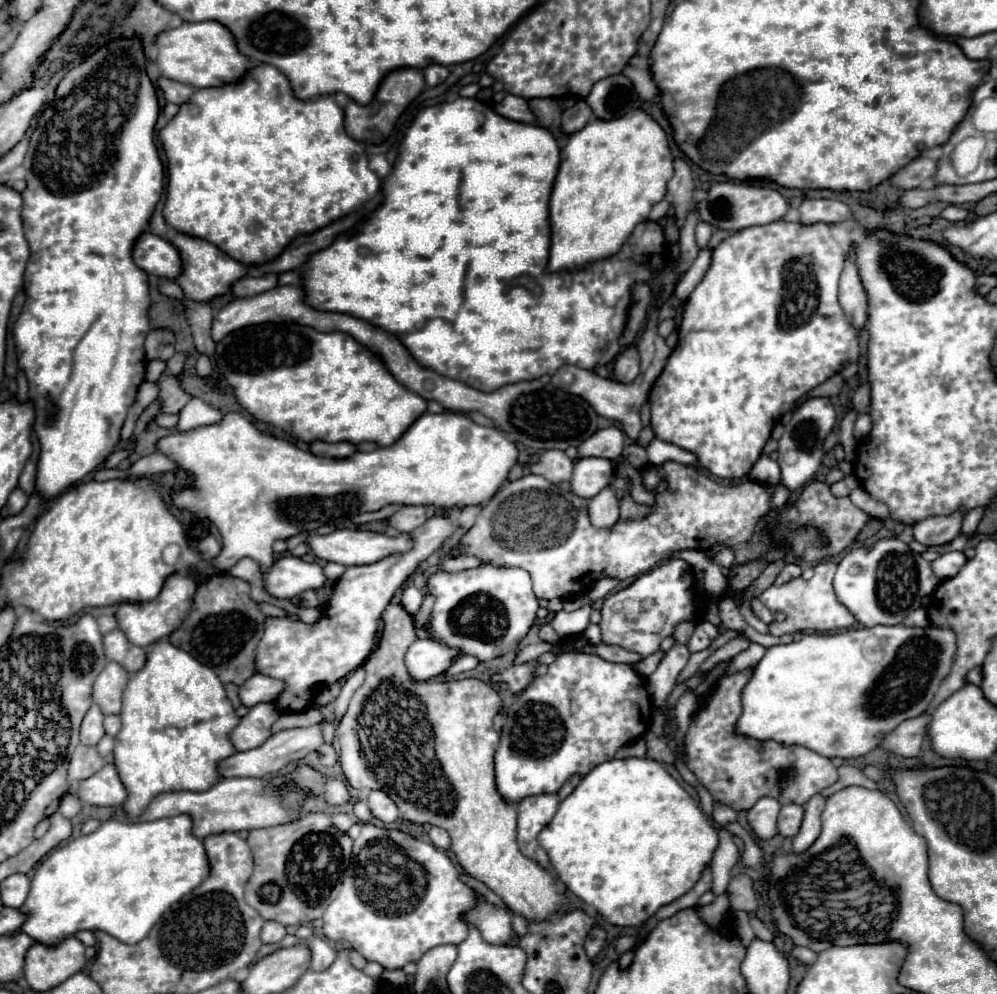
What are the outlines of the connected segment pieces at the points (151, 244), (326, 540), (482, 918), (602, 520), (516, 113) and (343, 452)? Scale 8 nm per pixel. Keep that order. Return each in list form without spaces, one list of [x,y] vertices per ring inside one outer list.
[[[150,231],[138,235],[132,249],[132,259],[140,269],[156,277],[176,279],[182,271],[176,247],[168,239],[158,237]]]
[[[336,529],[330,535],[310,535],[308,545],[314,551],[316,557],[342,563],[346,567],[350,565],[368,565],[376,563],[388,555],[394,553],[406,553],[414,547],[414,539],[408,533],[400,533],[396,537],[388,537],[386,533],[374,533],[374,531],[358,531],[358,529]]]
[[[476,893],[476,905],[464,911],[460,919],[472,923],[480,931],[482,939],[492,945],[510,945],[516,937],[510,913],[486,901],[480,893]]]
[[[606,485],[596,497],[588,503],[590,521],[594,527],[612,527],[618,521],[618,495],[612,485]]]
[[[506,95],[500,103],[492,105],[492,109],[510,121],[520,121],[520,123],[534,123],[534,115],[528,109],[528,103],[522,97],[516,95]]]
[[[340,441],[340,443],[312,443],[310,449],[312,449],[314,455],[344,459],[344,457],[350,457],[356,451],[356,445],[348,443],[348,441]]]

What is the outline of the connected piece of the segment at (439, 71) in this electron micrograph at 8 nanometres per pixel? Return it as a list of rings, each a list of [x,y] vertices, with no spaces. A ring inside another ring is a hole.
[[[428,65],[426,69],[424,69],[424,79],[426,79],[426,85],[428,87],[436,87],[438,83],[442,83],[444,79],[448,77],[448,67],[444,67],[444,65]]]

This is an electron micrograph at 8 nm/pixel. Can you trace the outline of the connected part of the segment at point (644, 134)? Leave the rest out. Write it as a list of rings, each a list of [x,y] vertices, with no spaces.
[[[642,109],[634,111],[630,117],[612,119],[610,123],[602,123],[602,119],[592,119],[584,129],[572,133],[566,147],[562,149],[560,169],[550,195],[552,235],[546,271],[576,271],[588,267],[590,263],[616,255],[634,231],[634,227],[648,219],[652,205],[664,199],[666,183],[672,173],[672,153],[668,149],[666,133]]]

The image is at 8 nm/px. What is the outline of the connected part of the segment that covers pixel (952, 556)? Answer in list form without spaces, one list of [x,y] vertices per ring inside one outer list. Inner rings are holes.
[[[950,551],[950,553],[942,555],[940,559],[932,561],[930,567],[932,567],[932,571],[936,573],[938,579],[948,579],[950,575],[958,573],[962,563],[964,563],[964,553],[962,551]]]

